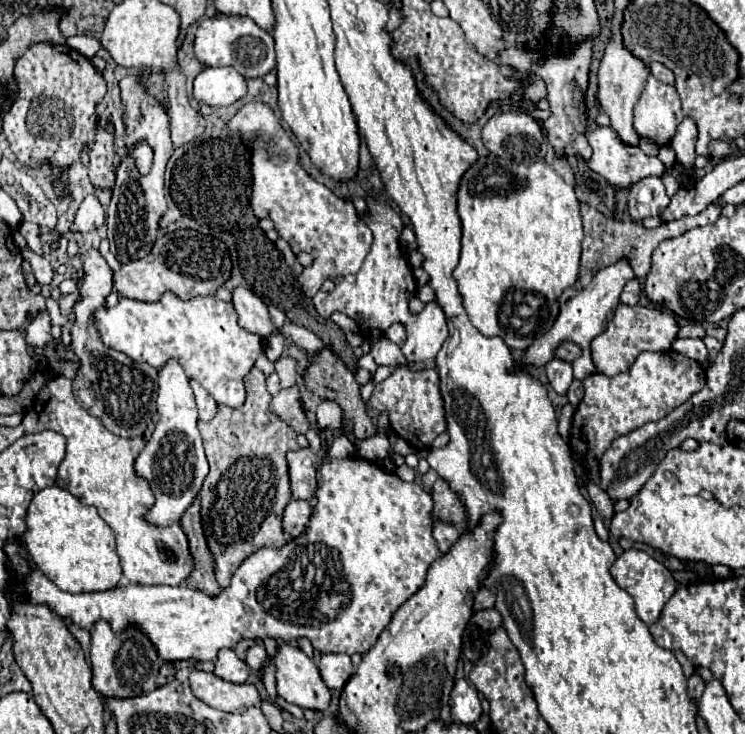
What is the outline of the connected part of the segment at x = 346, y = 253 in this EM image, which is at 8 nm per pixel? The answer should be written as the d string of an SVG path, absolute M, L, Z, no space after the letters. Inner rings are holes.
M261 102L247 104L229 122L229 128L233 132L241 132L245 144L249 144L253 150L251 172L255 184L251 194L251 206L255 216L271 218L279 236L291 244L295 254L305 250L315 256L313 266L305 268L299 274L299 282L305 294L315 296L315 290L319 290L329 276L355 274L361 268L365 256L369 254L373 242L371 230L363 224L363 220L359 220L357 210L351 202L337 198L331 190L315 182L299 166L299 150L279 126L273 110Z

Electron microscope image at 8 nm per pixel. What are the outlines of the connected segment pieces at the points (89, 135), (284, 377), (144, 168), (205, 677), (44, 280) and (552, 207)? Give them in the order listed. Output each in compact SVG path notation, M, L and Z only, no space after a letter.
M37 42L29 46L21 60L15 64L15 76L19 96L3 118L3 132L19 164L25 168L41 168L45 162L49 162L57 170L53 190L59 198L63 198L63 174L75 162L79 162L83 150L87 150L91 184L97 190L113 190L117 178L117 168L113 166L115 128L111 122L99 126L95 114L95 106L107 92L103 74L89 62L89 58L69 48L67 44L53 46L47 42Z
M281 356L275 362L275 372L281 378L281 388L291 388L297 380L297 360L291 356Z
M139 144L131 150L131 158L135 160L135 168L139 174L149 174L151 164L153 164L153 150L149 144Z
M193 670L189 674L193 694L215 710L245 712L249 706L259 706L259 690L253 684L233 684L217 678L213 672Z
M23 248L21 254L23 254L23 258L27 258L29 264L33 266L33 272L35 272L37 282L39 282L41 286L49 286L49 284L53 282L53 276L55 276L51 264L49 264L43 256L37 256L37 254L29 252L29 248Z
M485 156L479 158L461 178L459 190L457 190L457 214L461 220L461 260L457 264L457 268L453 270L453 276L459 284L459 292L463 296L463 306L469 314L471 324L485 336L493 338L499 336L503 338L503 342L509 348L527 348L535 338L543 336L555 322L557 314L559 314L559 296L571 288L577 282L577 274L579 274L579 256L581 256L581 240L583 240L583 228L581 228L581 214L579 214L579 200L575 196L573 186L569 186L545 160L539 160L531 166L525 164L515 164L509 160L503 160L499 156Z

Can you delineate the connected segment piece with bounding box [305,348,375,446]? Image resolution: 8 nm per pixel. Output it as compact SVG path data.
M329 348L321 350L317 356L315 356L315 362L307 368L305 372L305 384L307 388L311 388L319 398L323 400L333 400L341 406L343 410L343 424L345 422L351 422L351 430L347 430L343 426L343 434L349 438L349 442L353 442L353 446L357 446L359 440L365 440L365 438L371 438L375 434L375 426L373 426L373 420L367 416L365 412L365 404L361 400L361 394L359 394L359 384L355 382L353 378L353 372L349 372L345 368L345 364L333 356L333 352Z

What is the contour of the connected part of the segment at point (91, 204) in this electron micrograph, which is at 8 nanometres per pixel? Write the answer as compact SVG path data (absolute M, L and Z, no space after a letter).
M87 196L77 214L75 214L75 222L73 222L73 230L79 230L79 232L89 232L89 230L97 230L105 224L105 210L103 206L99 204L99 200L95 196Z

